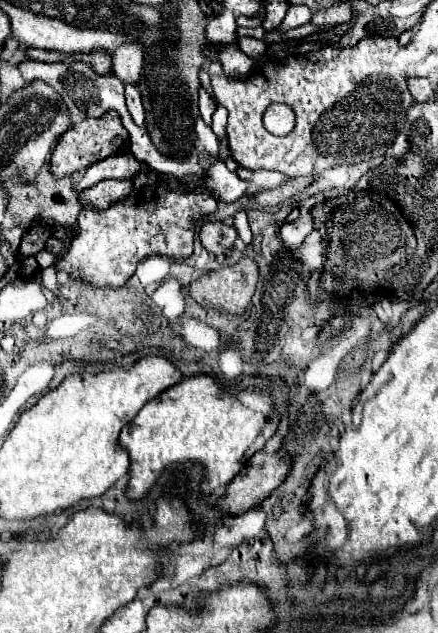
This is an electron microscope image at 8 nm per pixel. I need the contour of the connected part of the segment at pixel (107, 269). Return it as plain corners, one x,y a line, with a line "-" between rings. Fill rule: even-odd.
165,181
135,189
123,197
123,201
115,201
107,209
85,207
77,217
77,231
71,239
69,253
63,255
57,269
97,287
121,287
135,273
137,263
149,255
167,255
175,259
189,257
193,253
197,219
215,209
217,199
209,191
173,191

